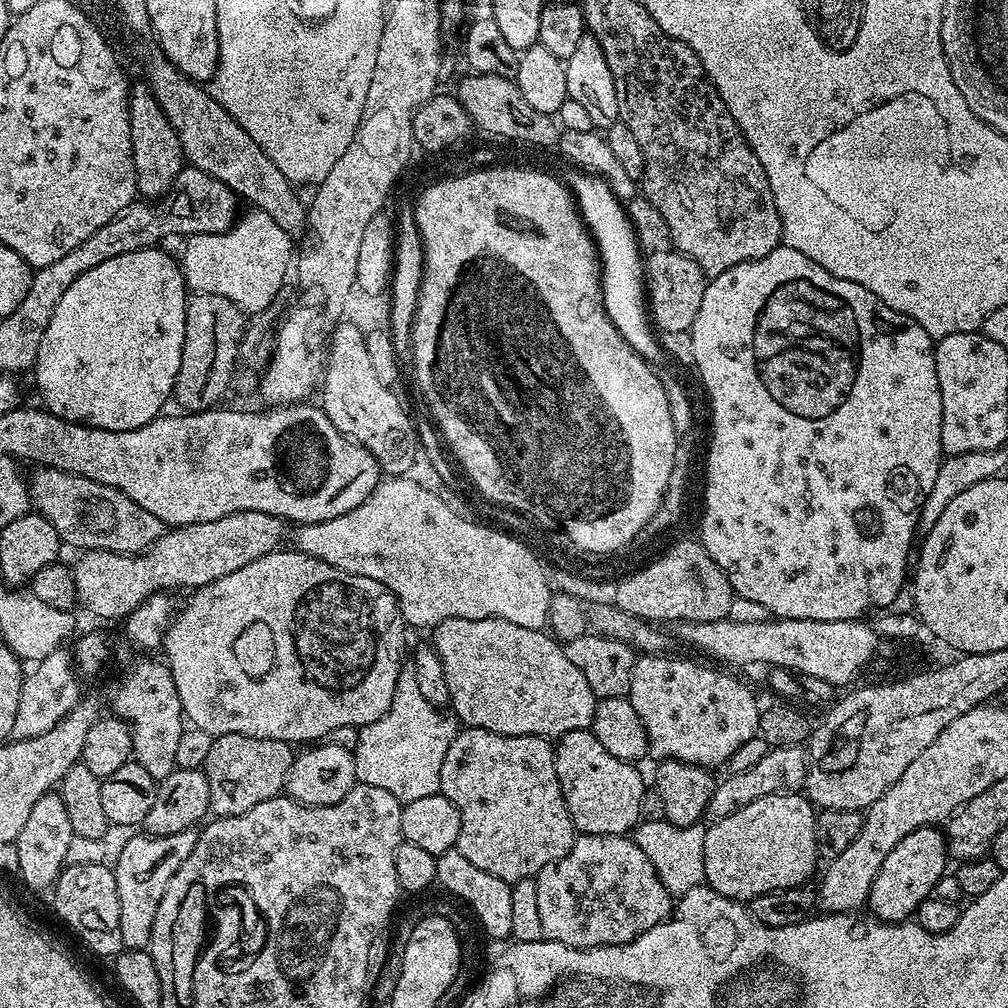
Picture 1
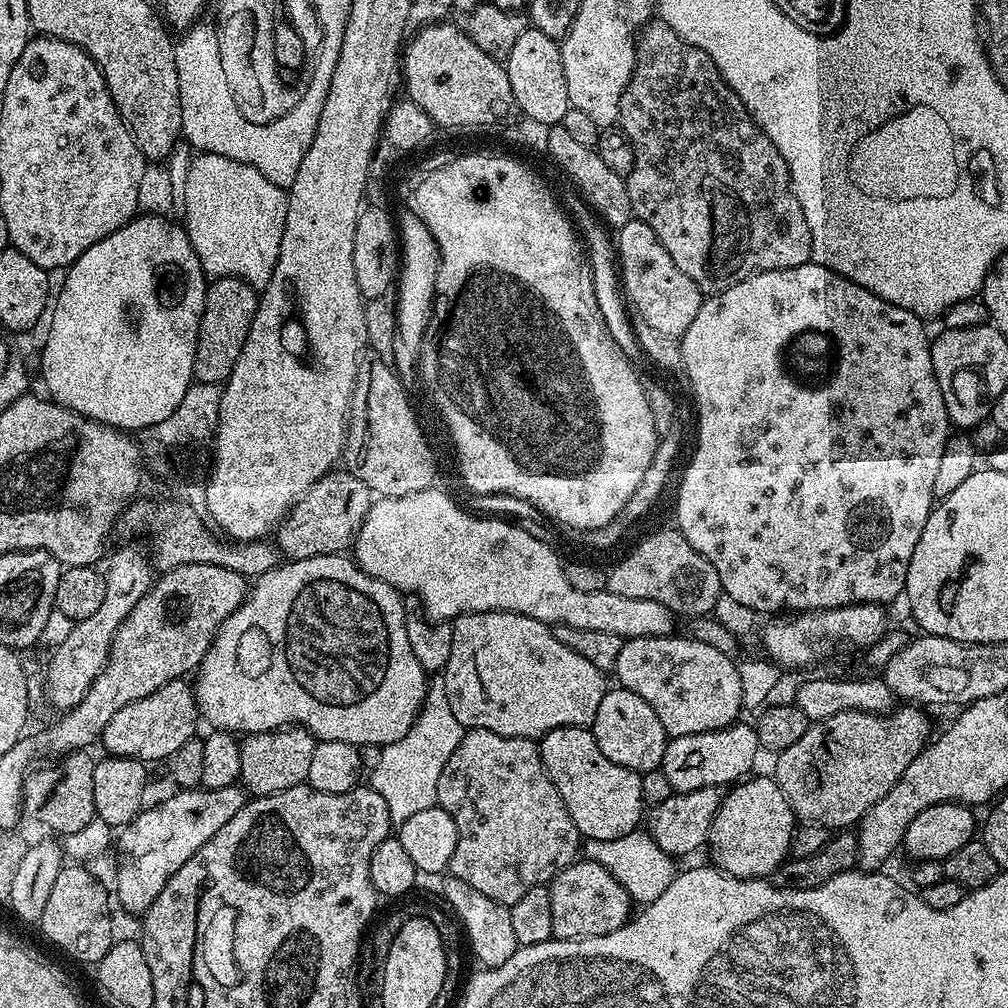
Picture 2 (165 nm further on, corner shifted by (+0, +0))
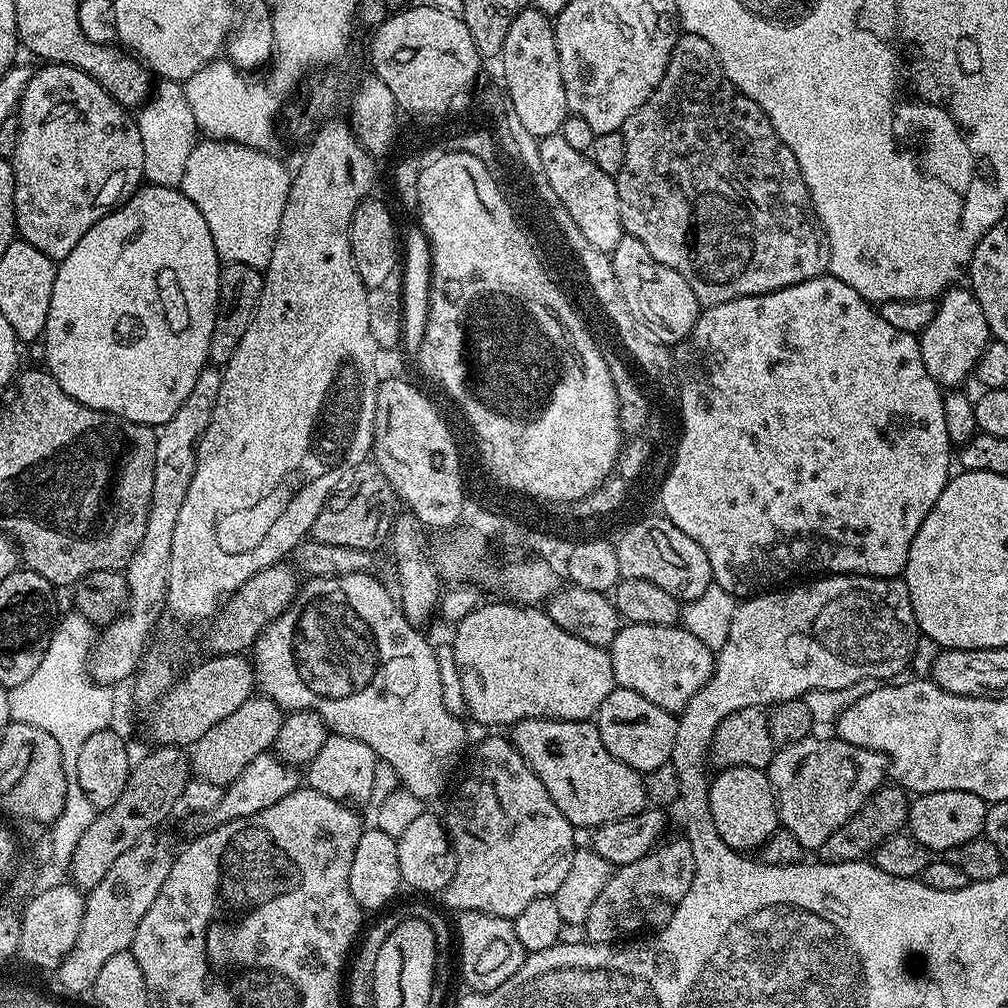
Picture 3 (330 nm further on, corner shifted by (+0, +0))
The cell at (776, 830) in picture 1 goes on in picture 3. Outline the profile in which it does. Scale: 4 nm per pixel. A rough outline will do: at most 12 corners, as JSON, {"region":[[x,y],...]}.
{"region":[[722,768],[708,786],[722,842],[759,849],[778,830],[767,771]]}

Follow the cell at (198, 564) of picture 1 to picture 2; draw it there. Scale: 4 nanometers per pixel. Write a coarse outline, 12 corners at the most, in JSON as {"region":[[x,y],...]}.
{"region":[[333,470],[280,521],[288,560],[344,554],[374,503]]}

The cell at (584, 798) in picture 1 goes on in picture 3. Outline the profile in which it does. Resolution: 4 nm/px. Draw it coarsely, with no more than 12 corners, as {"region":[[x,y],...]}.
{"region":[[519,720],[510,739],[577,829],[648,804],[643,775],[586,720]]}

